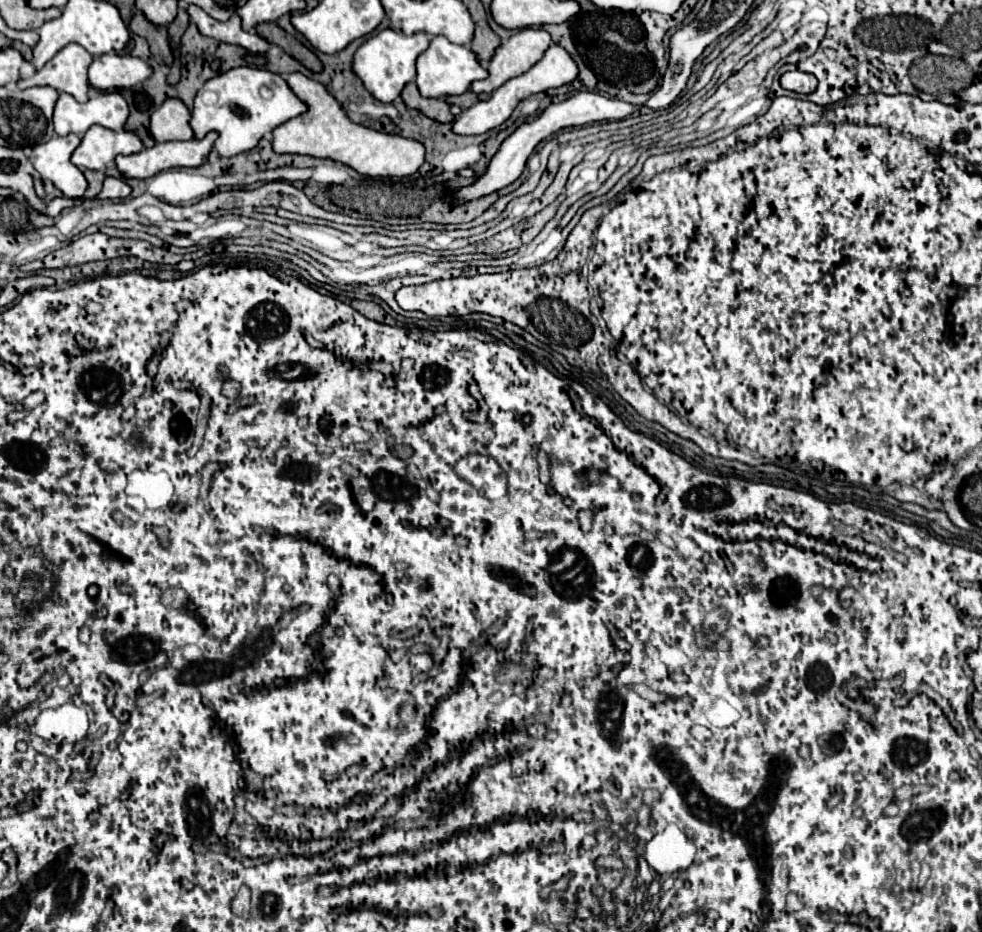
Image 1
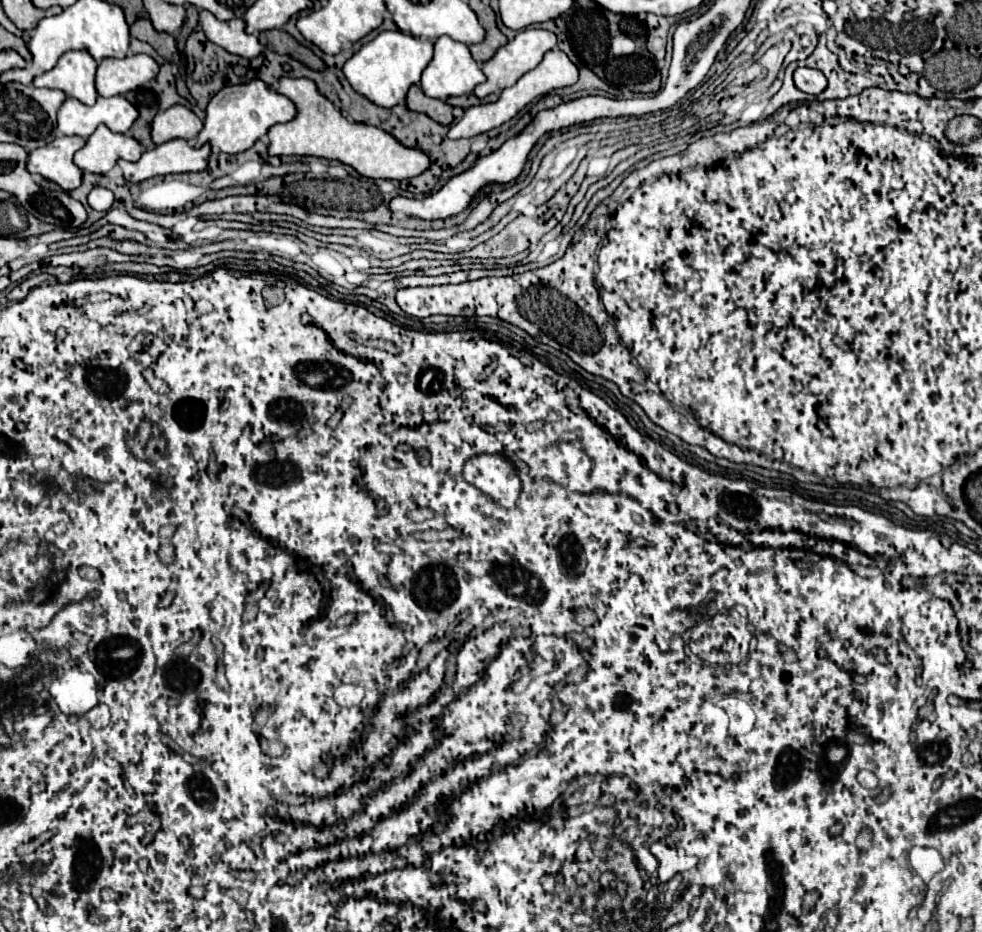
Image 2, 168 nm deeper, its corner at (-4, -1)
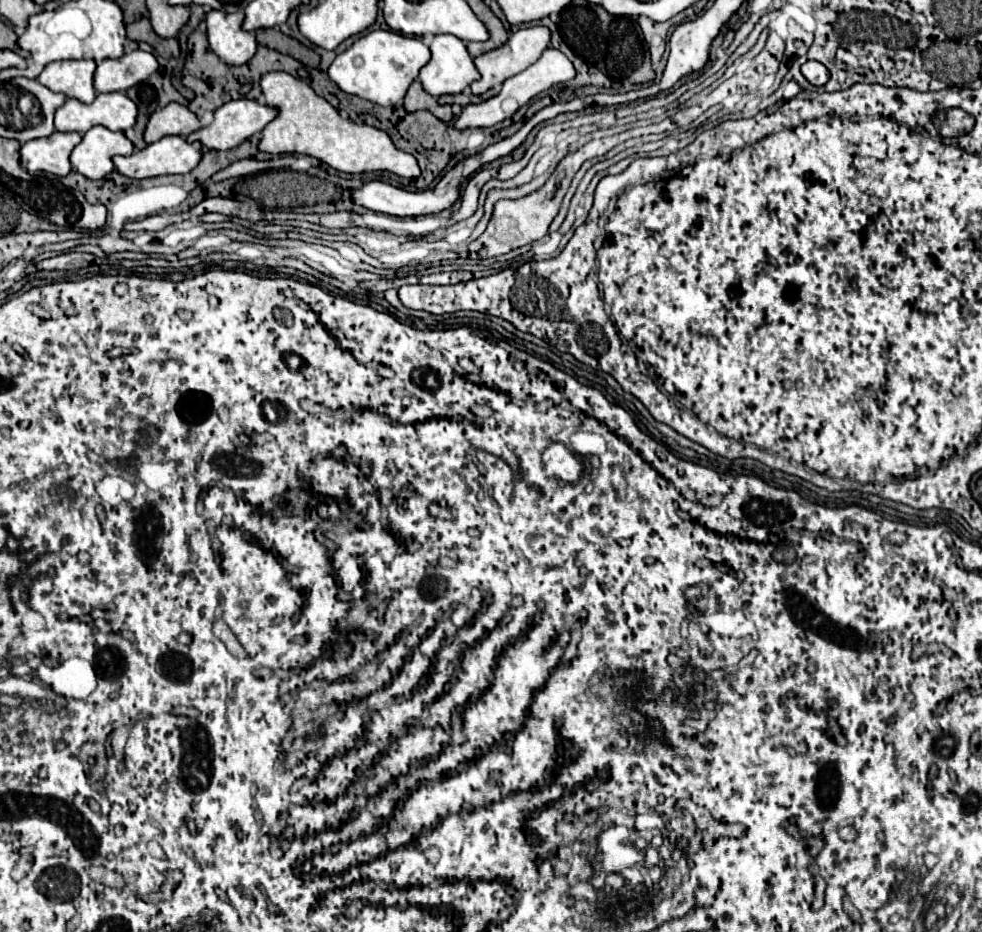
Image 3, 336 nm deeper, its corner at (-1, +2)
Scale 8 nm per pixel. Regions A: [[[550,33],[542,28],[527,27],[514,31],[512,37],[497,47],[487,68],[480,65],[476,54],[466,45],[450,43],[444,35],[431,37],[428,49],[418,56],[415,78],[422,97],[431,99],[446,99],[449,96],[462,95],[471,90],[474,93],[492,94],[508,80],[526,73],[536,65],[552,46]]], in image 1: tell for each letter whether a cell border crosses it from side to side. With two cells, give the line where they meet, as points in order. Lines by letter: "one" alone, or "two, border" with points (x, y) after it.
A: two, border (487, 68), (488, 74), (483, 79), (476, 79), (471, 84), (471, 89)

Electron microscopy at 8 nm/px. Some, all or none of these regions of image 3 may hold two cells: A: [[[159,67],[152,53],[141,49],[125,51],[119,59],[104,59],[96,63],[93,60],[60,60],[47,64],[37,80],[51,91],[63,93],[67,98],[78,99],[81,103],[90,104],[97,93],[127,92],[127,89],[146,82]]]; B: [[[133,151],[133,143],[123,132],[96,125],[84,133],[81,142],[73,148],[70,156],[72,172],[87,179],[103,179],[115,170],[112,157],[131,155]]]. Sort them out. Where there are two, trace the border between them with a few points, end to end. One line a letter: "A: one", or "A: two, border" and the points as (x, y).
A: two, border (97, 63), (93, 73), (93, 88), (97, 92)
B: one

